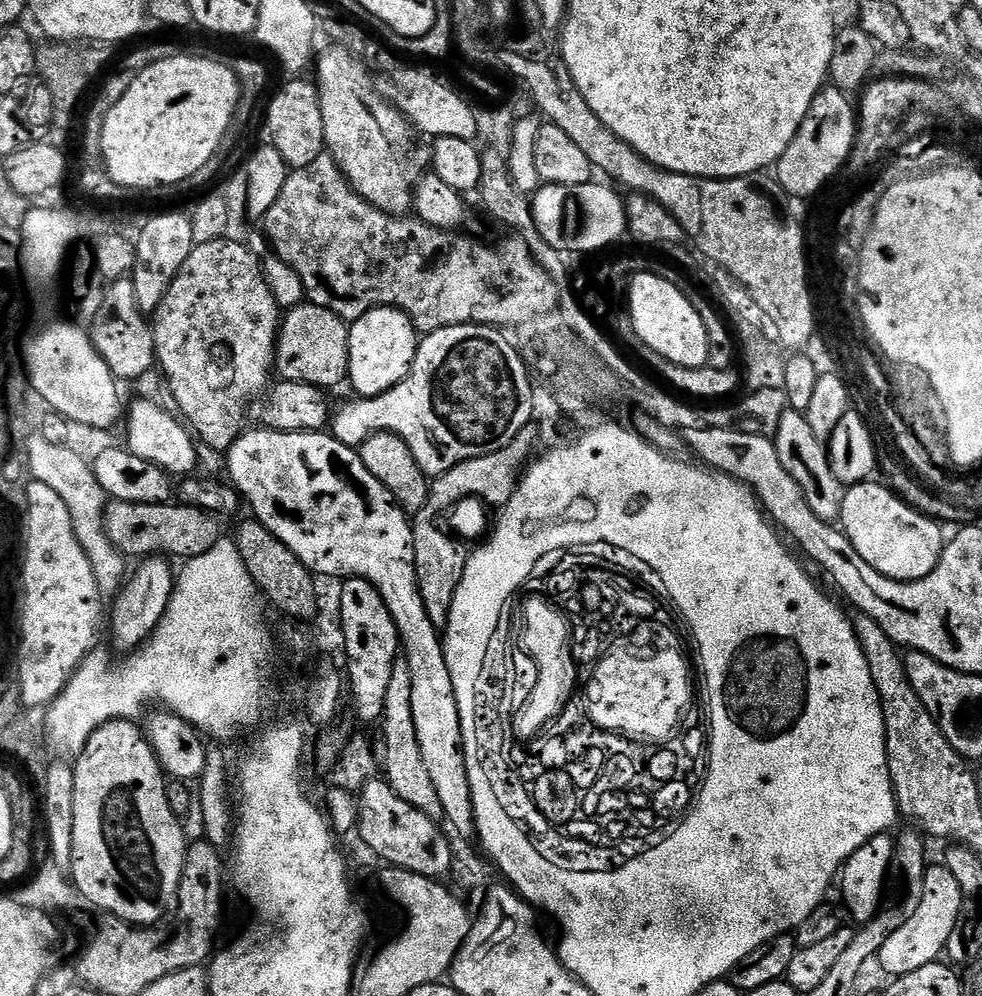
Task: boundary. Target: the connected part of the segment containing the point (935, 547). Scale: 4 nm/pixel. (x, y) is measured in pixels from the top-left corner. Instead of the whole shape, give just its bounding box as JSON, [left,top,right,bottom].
[839,483,945,580]

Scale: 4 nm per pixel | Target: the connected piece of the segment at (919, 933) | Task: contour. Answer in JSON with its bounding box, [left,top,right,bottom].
[876,866,965,978]

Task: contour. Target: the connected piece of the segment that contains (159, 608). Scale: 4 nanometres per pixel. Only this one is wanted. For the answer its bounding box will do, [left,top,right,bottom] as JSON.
[108,555,176,655]

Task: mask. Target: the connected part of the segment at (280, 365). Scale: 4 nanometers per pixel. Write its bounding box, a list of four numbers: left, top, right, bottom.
[274,302,349,390]

